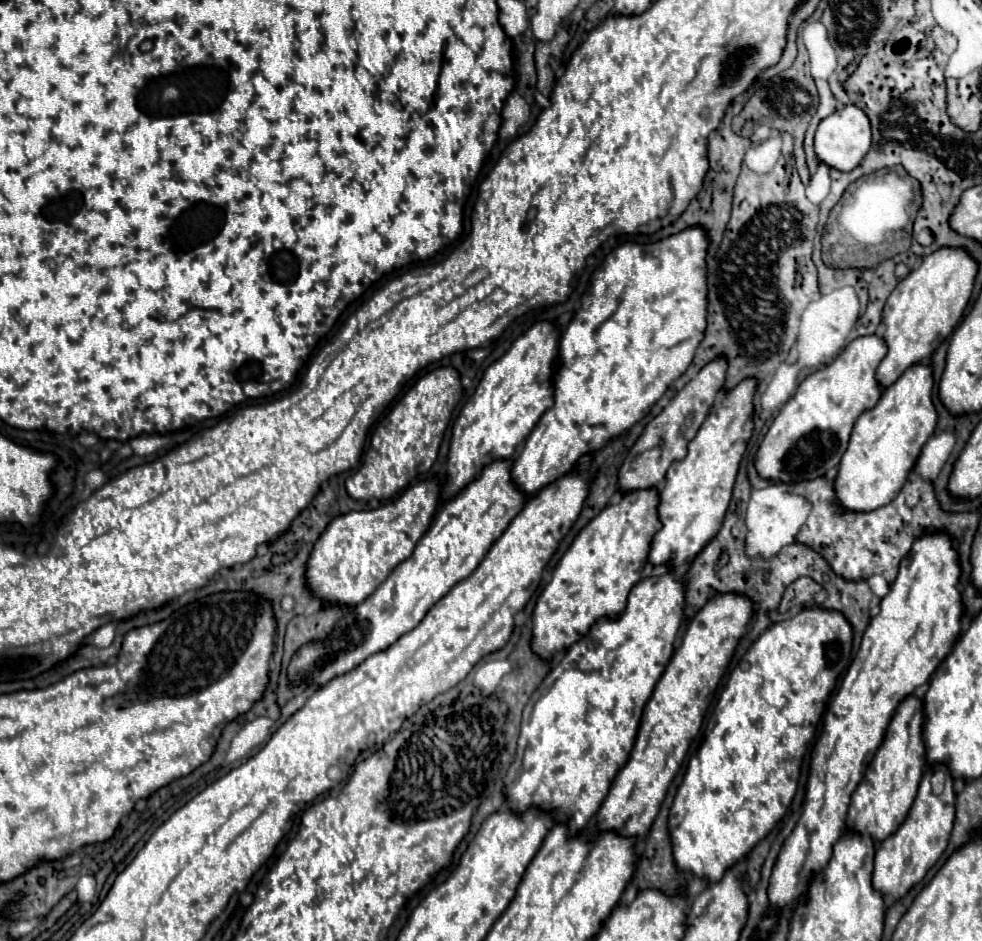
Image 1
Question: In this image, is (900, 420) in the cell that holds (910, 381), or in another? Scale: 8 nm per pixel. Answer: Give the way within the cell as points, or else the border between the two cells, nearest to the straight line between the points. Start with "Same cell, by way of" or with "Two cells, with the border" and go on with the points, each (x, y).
Same cell, by way of (907, 401)

